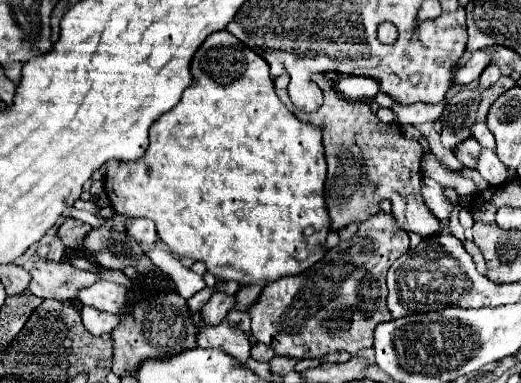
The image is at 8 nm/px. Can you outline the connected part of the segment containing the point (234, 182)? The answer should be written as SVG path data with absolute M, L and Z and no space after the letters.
M224 43L220 45L206 45L196 51L192 59L192 75L194 81L184 91L180 103L168 111L168 115L162 115L150 131L150 145L144 153L144 159L136 159L132 163L120 163L120 161L108 161L106 163L106 181L104 189L110 199L110 205L116 213L126 217L148 217L156 223L158 237L162 243L168 245L170 253L178 257L188 257L192 261L202 261L216 279L222 281L236 281L240 285L250 283L272 283L276 279L288 277L288 275L300 275L308 271L318 259L324 257L326 249L326 237L330 231L328 223L328 211L324 207L324 181L326 181L326 159L324 159L324 147L322 147L322 131L318 127L312 127L310 123L304 123L296 119L286 105L278 99L274 91L274 81L268 73L268 63L256 55L248 47L228 47Z

